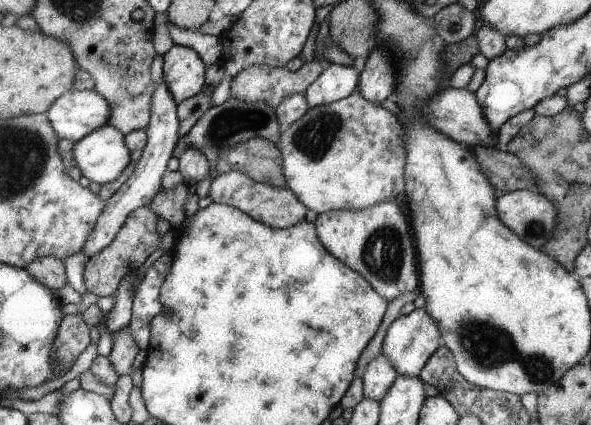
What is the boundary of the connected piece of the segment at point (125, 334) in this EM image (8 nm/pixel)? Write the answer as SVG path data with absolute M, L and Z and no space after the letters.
M130 324L117 332L111 332L106 326L106 331L113 340L113 347L110 355L111 362L119 371L120 376L131 372L131 364L139 354L139 343L135 338Z

